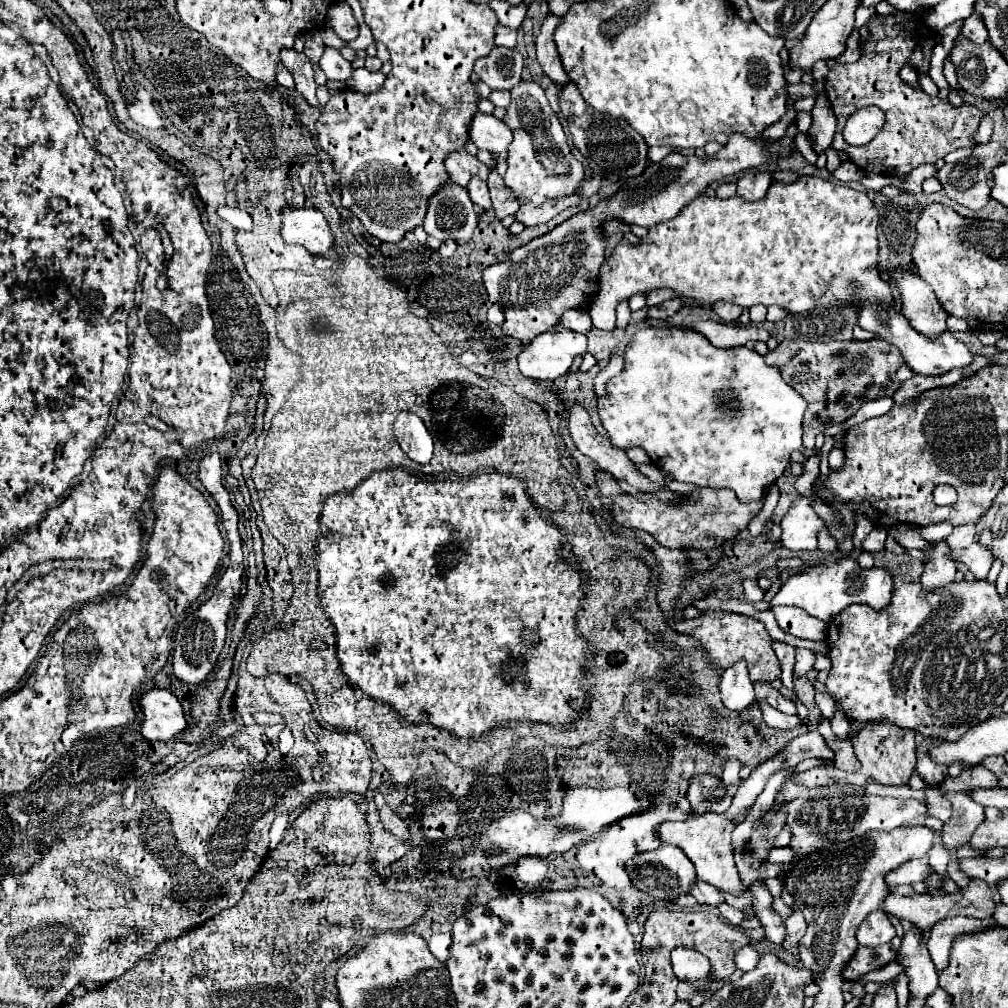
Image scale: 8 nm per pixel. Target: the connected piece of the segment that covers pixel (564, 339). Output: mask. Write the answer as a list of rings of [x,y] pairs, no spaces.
[[[559,324],[533,338],[517,356],[517,366],[523,376],[533,380],[555,380],[569,372],[573,354],[585,354],[587,338]]]

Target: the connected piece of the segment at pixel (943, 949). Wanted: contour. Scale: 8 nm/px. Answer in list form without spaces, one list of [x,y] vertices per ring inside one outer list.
[[[955,916],[955,918],[943,918],[941,922],[937,922],[931,928],[927,948],[931,959],[937,970],[945,970],[947,962],[949,962],[949,950],[953,944],[953,938],[967,934],[967,932],[977,932],[977,930],[985,930],[985,928],[995,928],[995,920],[987,918],[987,920],[973,920],[973,918],[965,918],[965,916]]]

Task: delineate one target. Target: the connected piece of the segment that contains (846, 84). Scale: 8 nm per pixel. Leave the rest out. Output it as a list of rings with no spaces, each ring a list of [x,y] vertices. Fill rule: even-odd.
[[[897,14],[897,16],[885,16],[883,20],[879,16],[873,16],[867,22],[869,36],[863,40],[865,48],[857,62],[853,64],[839,64],[835,60],[829,60],[829,74],[825,88],[831,90],[831,106],[837,116],[837,134],[833,140],[833,148],[839,152],[847,152],[849,160],[855,162],[863,172],[875,172],[875,174],[889,174],[895,178],[905,180],[909,172],[921,164],[937,162],[939,158],[947,156],[953,150],[959,148],[973,148],[973,132],[977,130],[983,112],[977,110],[971,104],[961,104],[959,108],[951,106],[947,100],[941,100],[939,96],[927,96],[923,90],[913,88],[899,78],[899,70],[905,62],[911,62],[915,70],[927,72],[929,70],[929,58],[933,54],[933,48],[937,44],[937,34],[929,30],[921,20],[911,18],[909,14]],[[865,106],[877,106],[885,112],[887,120],[881,132],[873,138],[873,142],[865,146],[851,146],[843,140],[843,126],[847,118],[857,108]]]

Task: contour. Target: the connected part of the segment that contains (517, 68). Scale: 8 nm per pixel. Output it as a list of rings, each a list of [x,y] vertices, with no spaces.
[[[495,46],[487,58],[475,62],[475,72],[493,90],[511,90],[521,80],[523,56],[511,48]]]

